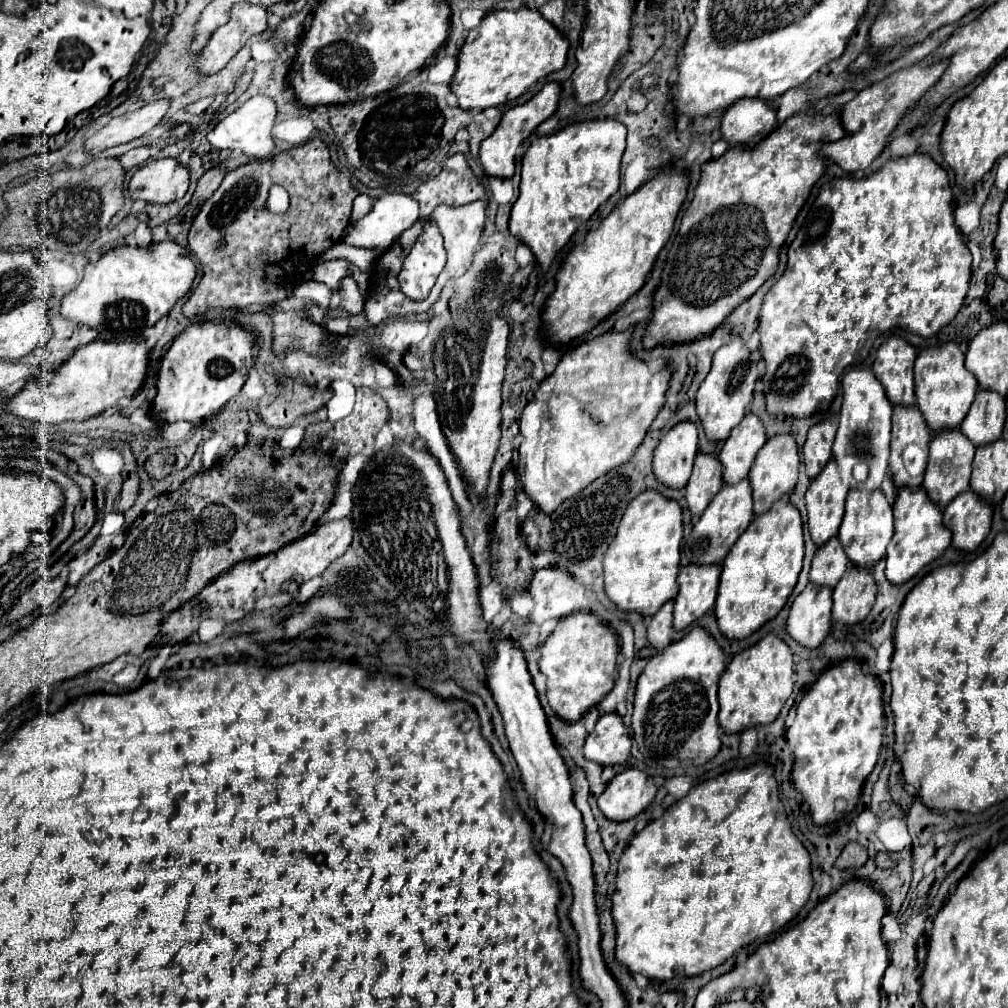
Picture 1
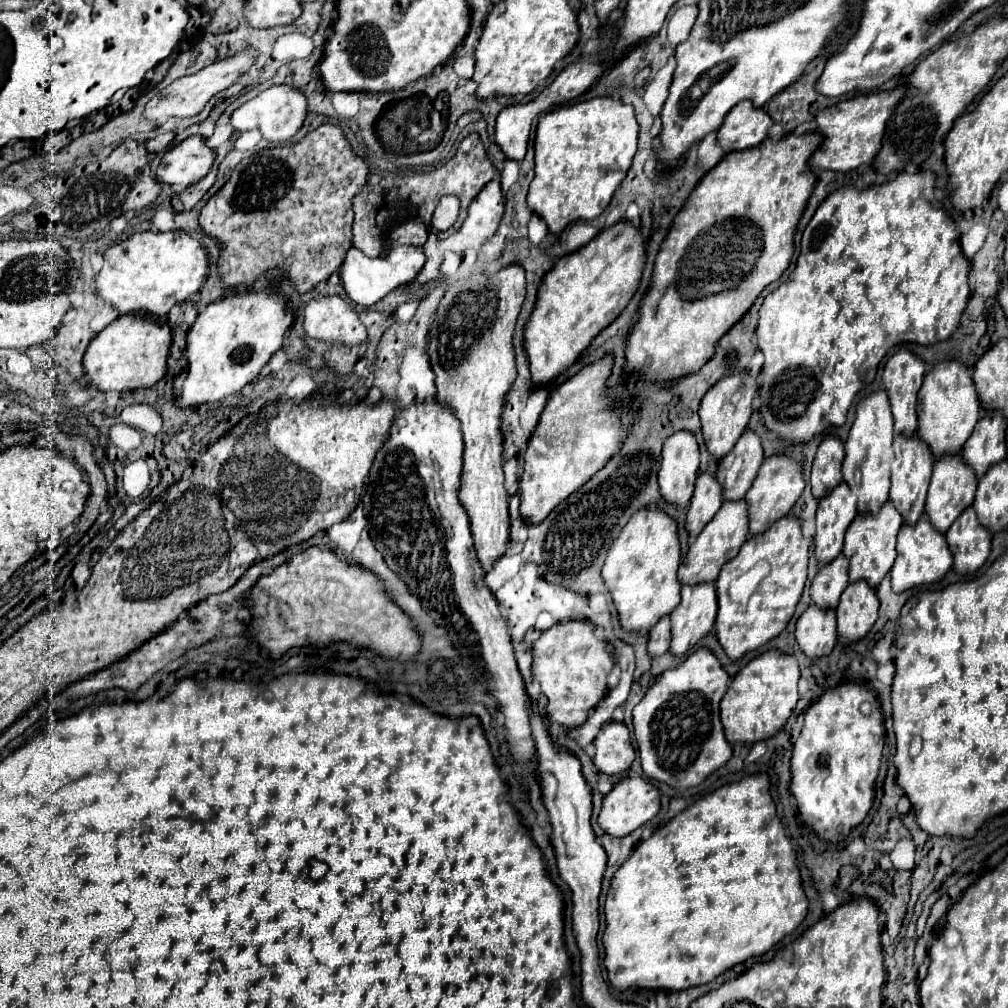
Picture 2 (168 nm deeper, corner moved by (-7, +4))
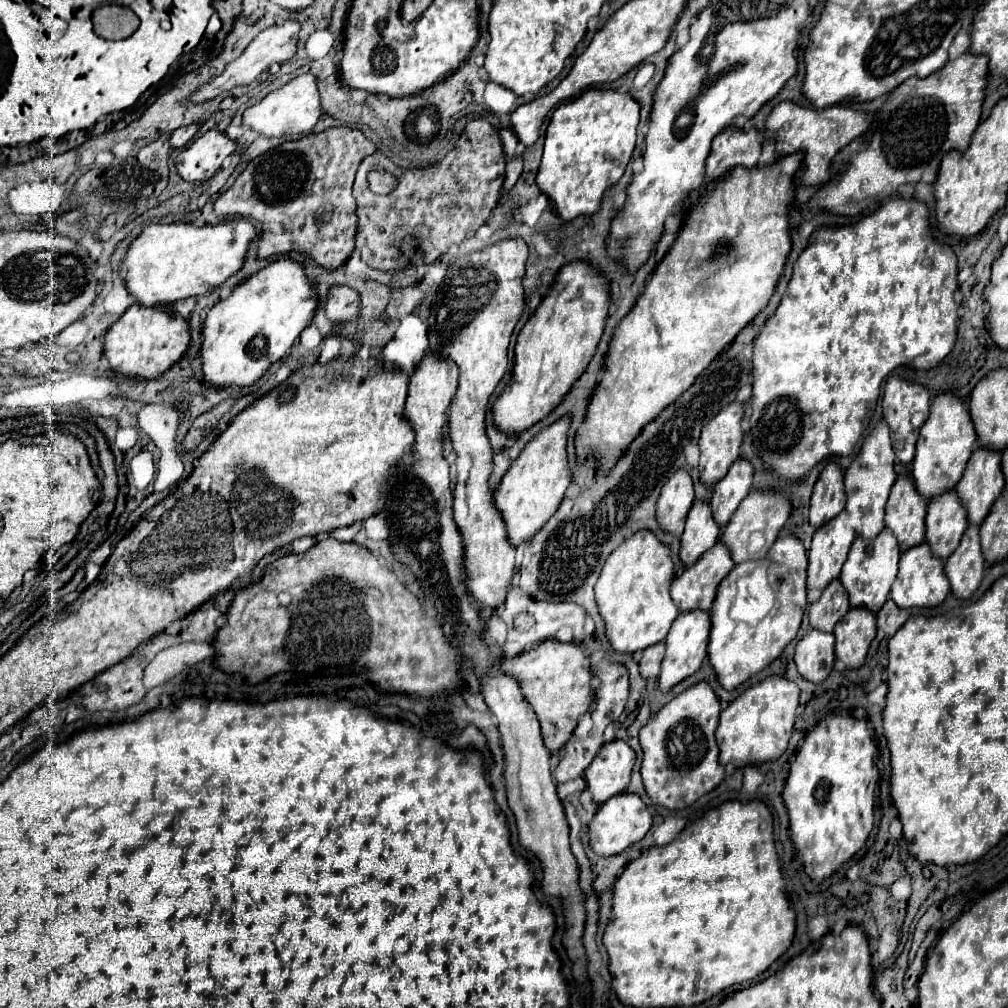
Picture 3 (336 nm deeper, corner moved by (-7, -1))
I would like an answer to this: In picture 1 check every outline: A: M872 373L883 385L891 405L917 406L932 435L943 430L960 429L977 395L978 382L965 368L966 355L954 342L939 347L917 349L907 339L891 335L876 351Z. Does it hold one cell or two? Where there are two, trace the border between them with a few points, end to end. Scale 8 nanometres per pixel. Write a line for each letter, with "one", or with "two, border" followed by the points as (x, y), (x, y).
A: two, border (919, 351), (913, 362), (913, 387), (916, 404)

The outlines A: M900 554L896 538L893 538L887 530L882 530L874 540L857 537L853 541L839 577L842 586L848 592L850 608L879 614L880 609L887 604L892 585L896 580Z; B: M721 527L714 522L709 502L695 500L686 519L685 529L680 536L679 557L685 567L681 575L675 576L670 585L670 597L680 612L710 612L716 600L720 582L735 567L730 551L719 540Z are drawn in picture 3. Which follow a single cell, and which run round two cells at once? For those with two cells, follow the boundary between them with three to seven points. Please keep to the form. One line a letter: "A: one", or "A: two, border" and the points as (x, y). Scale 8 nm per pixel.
A: one
B: two, border (718, 539), (693, 564), (685, 568)

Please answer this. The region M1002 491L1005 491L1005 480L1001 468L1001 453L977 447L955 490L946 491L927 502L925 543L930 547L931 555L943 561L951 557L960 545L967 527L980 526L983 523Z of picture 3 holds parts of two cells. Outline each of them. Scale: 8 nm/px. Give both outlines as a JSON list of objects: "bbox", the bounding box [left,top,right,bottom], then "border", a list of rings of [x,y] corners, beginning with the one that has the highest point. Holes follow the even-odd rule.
[{"bbox":[955,447,1005,526],"border":[[[977,447],[968,460],[955,491],[967,511],[968,525],[980,526],[996,499],[1005,491],[1001,453]]]},{"bbox":[925,490,968,560],"border":[[[955,490],[946,491],[927,502],[925,543],[940,560],[951,557],[960,545],[968,525],[967,511]]]}]

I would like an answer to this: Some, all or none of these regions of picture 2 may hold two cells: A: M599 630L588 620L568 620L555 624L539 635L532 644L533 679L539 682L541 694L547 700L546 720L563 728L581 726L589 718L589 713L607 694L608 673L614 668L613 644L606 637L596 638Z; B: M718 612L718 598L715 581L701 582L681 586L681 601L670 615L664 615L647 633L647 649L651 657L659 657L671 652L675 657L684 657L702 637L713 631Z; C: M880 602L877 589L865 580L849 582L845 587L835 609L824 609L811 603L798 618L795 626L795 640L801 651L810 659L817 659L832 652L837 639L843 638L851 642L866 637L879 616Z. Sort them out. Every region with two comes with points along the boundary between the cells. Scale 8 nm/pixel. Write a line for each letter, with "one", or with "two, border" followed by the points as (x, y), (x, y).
A: one
B: two, border (670, 615), (670, 633), (669, 651)
C: two, border (835, 609), (836, 631), (840, 637)

